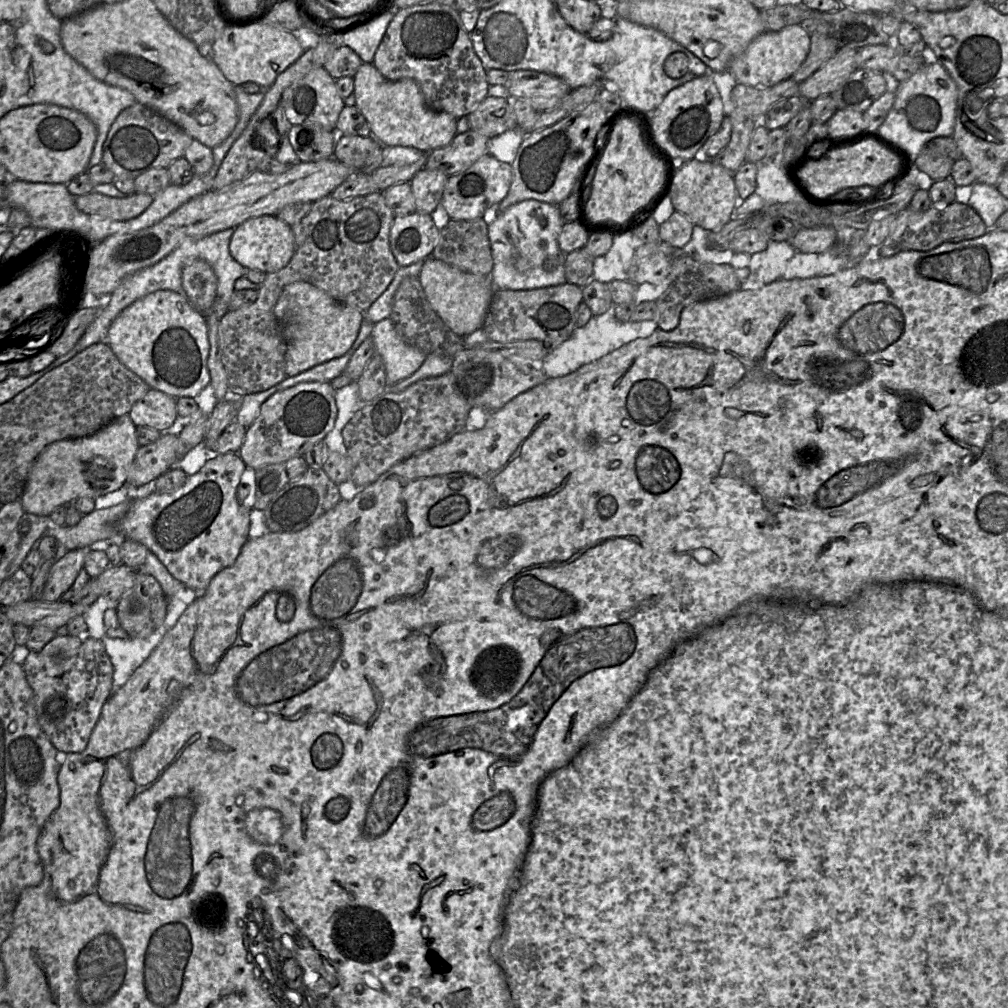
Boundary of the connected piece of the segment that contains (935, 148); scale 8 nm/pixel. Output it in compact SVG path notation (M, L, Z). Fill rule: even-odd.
M936 137L928 141L915 158L916 167L932 181L950 177L954 163L962 157L953 137Z

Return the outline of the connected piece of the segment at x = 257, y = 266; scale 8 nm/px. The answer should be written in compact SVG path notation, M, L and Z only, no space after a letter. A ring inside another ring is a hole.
M268 215L250 218L235 227L229 243L229 252L240 265L266 274L284 268L290 262L294 251L295 238L292 226L276 216Z

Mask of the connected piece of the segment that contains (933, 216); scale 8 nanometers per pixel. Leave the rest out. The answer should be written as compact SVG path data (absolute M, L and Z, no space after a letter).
M954 201L946 205L932 205L925 211L907 207L896 214L894 230L877 248L877 254L890 257L901 251L929 251L944 242L960 242L980 237L987 230L981 217L968 204Z

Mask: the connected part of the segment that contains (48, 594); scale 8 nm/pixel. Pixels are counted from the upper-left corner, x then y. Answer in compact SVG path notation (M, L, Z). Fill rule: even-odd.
M89 548L70 550L62 558L54 560L41 595L42 600L56 602L61 599L62 595L73 585L80 570L83 568L88 550Z

